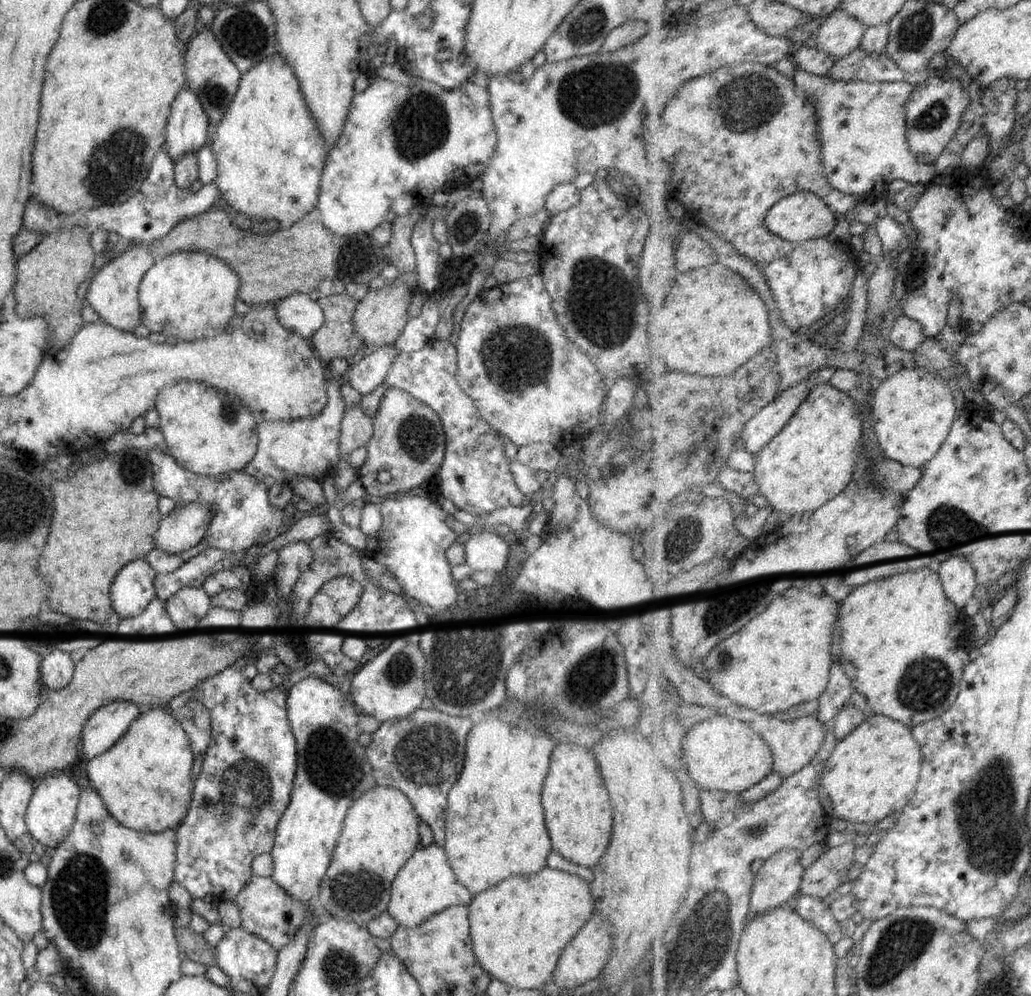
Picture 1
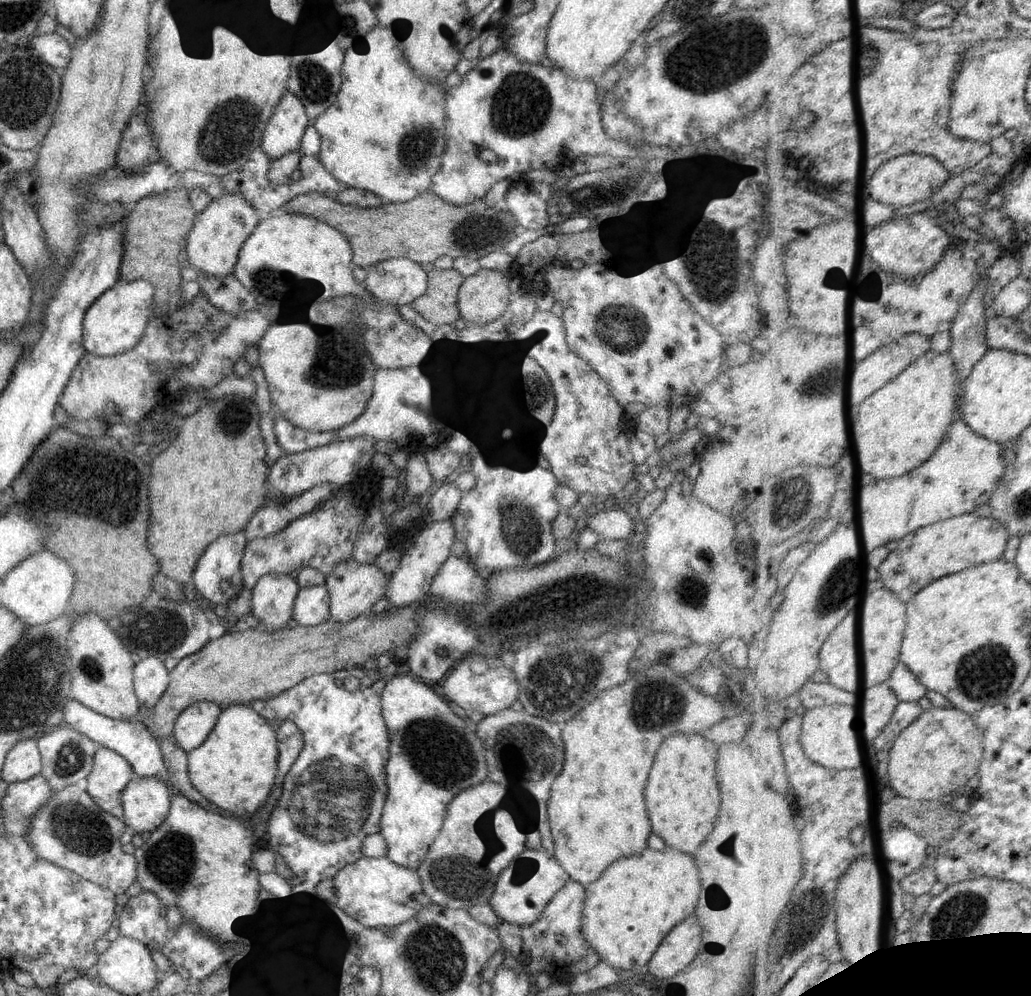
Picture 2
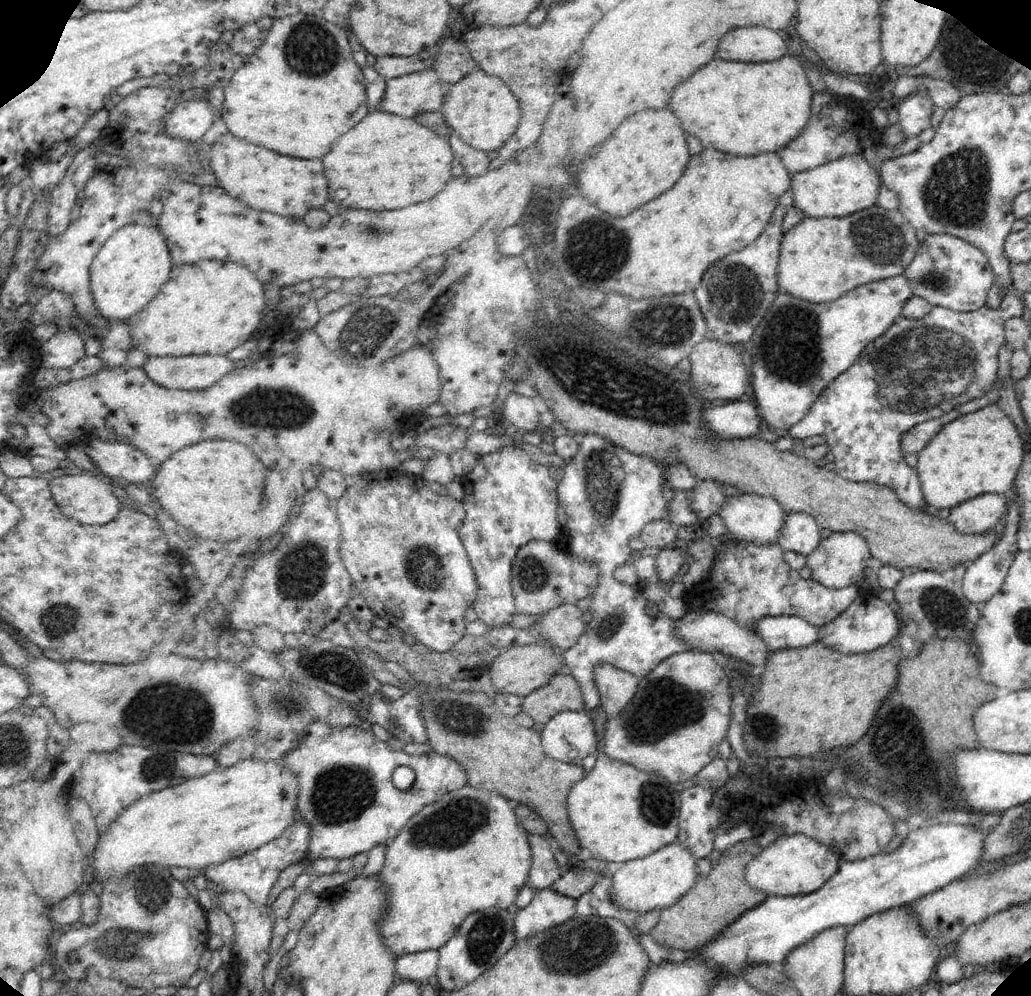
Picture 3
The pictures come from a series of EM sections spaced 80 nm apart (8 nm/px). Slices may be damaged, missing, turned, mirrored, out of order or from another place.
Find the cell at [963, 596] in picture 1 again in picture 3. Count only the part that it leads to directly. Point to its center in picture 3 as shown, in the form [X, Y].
[190, 119]

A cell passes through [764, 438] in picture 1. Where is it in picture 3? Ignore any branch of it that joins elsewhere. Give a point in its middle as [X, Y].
[187, 371]

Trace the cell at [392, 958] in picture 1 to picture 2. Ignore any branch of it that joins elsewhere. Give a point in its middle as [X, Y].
[509, 991]

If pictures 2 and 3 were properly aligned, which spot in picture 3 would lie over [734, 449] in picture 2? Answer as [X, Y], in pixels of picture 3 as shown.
[386, 404]

